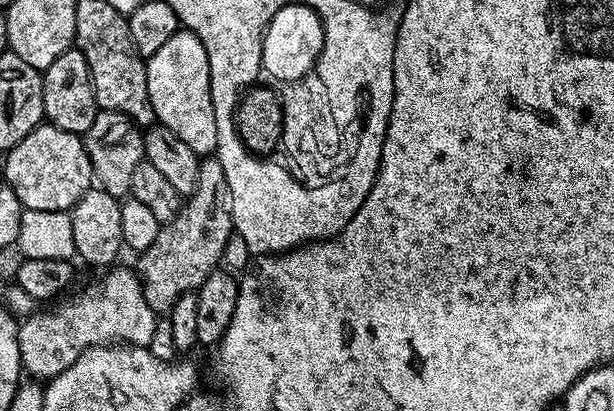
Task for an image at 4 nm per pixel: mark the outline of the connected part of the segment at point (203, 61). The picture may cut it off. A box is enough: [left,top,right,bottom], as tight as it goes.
[145,30,217,156]

